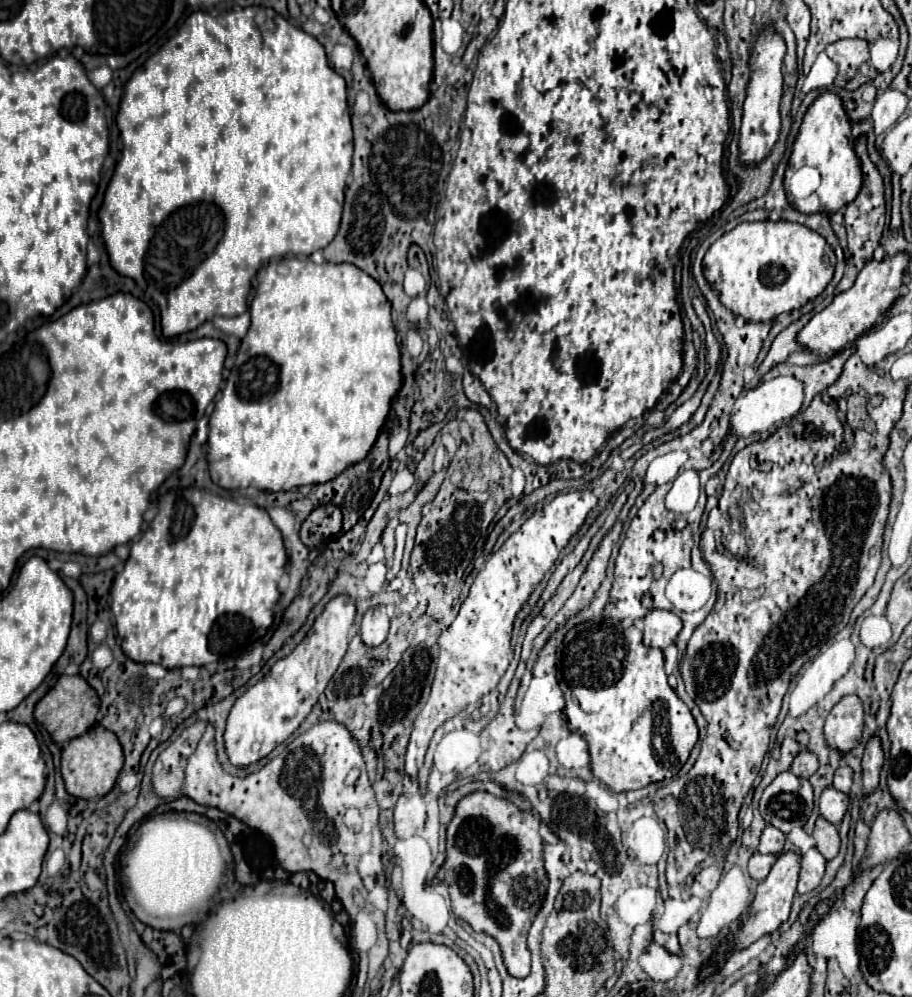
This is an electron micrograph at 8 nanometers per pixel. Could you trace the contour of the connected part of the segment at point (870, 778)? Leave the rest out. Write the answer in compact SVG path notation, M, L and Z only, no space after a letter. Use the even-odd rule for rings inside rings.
M873 735L867 741L861 767L863 767L863 793L869 795L871 791L875 791L879 783L879 771L883 767L883 749L881 749L881 739L877 735Z

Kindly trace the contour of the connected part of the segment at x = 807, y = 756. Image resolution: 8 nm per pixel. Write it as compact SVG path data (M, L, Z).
M801 751L795 759L793 759L793 765L791 765L791 771L797 775L797 777L803 777L803 779L809 779L819 767L819 761L815 757L815 753L811 751Z

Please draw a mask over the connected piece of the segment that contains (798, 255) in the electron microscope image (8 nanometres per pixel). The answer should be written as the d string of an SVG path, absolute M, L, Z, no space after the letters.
M757 221L757 223L741 223L733 231L719 237L703 257L703 275L707 283L719 293L719 301L733 311L733 315L741 315L747 321L773 321L777 315L795 311L803 307L807 301L813 301L821 295L827 283L833 277L835 269L835 253L827 245L827 241L799 223L789 221Z

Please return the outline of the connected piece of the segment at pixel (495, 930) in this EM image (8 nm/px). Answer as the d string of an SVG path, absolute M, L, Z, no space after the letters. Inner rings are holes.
M473 791L465 795L447 827L447 859L443 863L445 883L449 887L453 913L457 919L467 921L473 931L491 933L499 941L503 961L513 977L527 977L531 971L531 955L527 949L527 929L539 911L547 893L547 873L543 867L543 841L539 835L539 819L531 813L523 813L507 799L499 799L491 793Z

